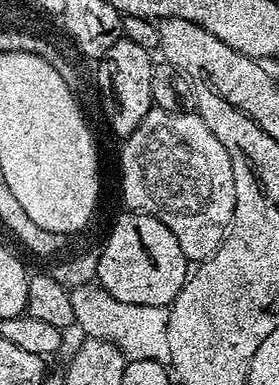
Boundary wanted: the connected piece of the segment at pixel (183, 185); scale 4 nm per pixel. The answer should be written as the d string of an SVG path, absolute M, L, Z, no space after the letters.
M155 109L148 112L146 118L138 125L138 129L134 129L134 133L127 136L123 143L124 148L120 151L120 187L124 190L125 203L123 206L134 211L140 211L144 215L152 215L158 221L162 221L162 225L166 225L166 229L170 229L170 233L174 233L174 237L178 237L178 245L182 245L182 253L189 261L203 261L211 257L220 248L228 225L232 221L234 205L236 204L234 165L230 161L230 153L226 153L226 145L222 145L222 141L218 141L218 137L214 137L214 133L210 133L208 126L200 120L199 114L188 111L158 111Z

